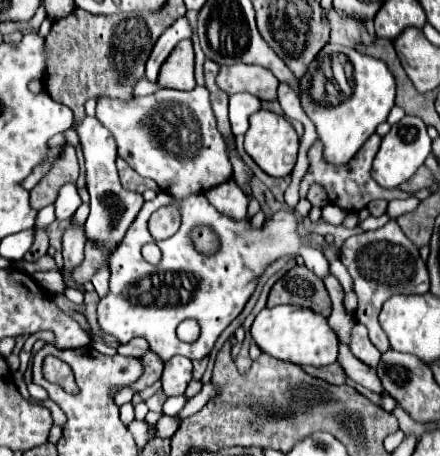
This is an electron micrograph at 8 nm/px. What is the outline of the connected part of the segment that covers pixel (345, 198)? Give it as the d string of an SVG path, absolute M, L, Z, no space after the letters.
M373 134L363 146L361 150L357 152L357 156L353 156L353 160L349 164L345 164L345 168L333 168L333 164L325 164L325 160L321 160L321 142L317 140L309 152L307 152L307 158L309 158L309 168L307 168L307 174L305 178L301 180L301 196L305 196L305 192L309 190L311 184L319 184L323 186L323 190L327 192L327 198L331 204L343 208L343 210L353 210L353 212L359 212L361 208L365 208L369 202L373 200L386 200L391 201L393 199L405 199L410 196L409 193L402 191L399 188L385 189L381 188L373 178L371 178L371 162L379 150L379 144L381 144L381 136L379 134Z

